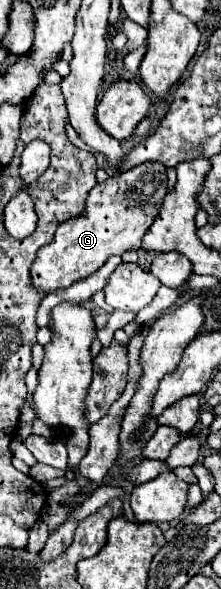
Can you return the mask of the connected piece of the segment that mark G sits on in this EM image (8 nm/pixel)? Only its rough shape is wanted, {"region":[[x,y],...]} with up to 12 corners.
{"region":[[166,168],[96,184],[30,268],[44,294],[138,250],[160,214]]}

